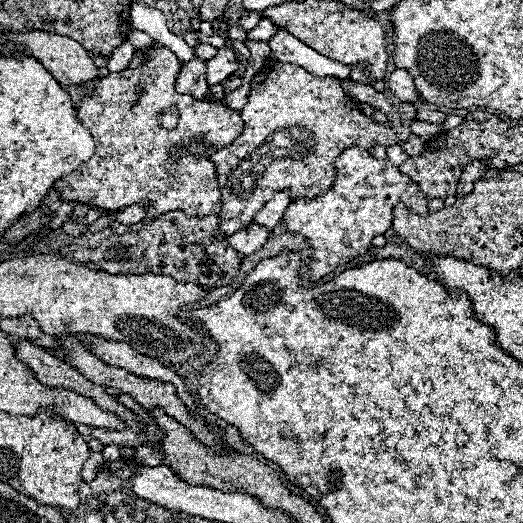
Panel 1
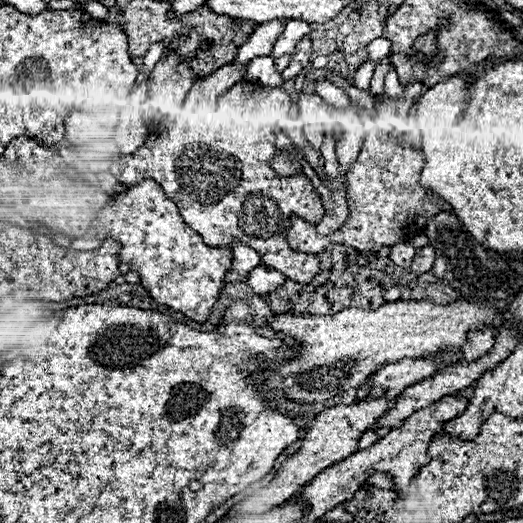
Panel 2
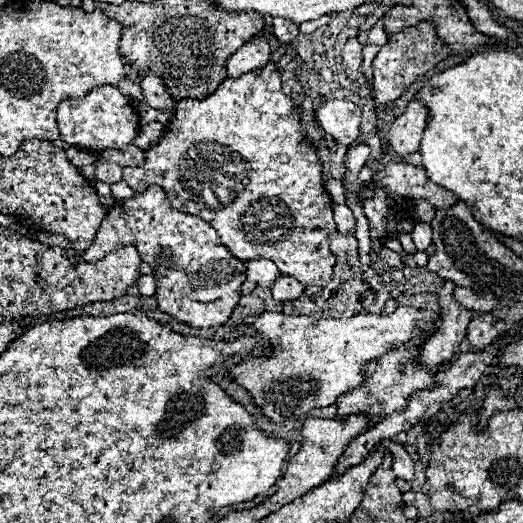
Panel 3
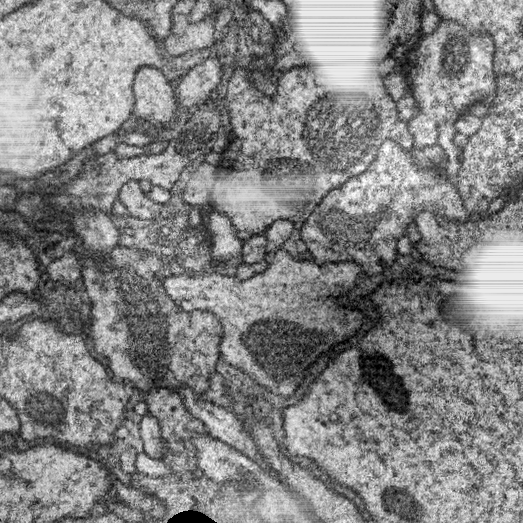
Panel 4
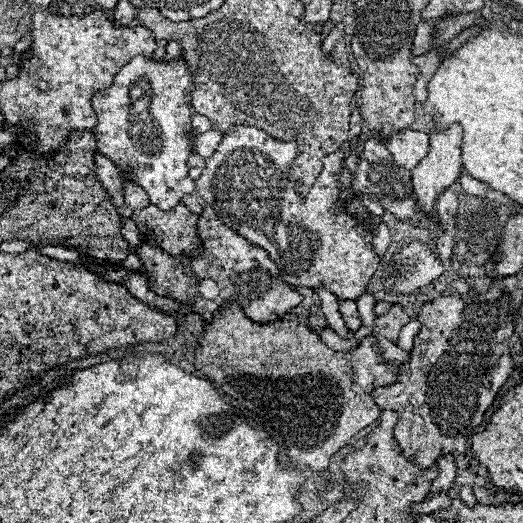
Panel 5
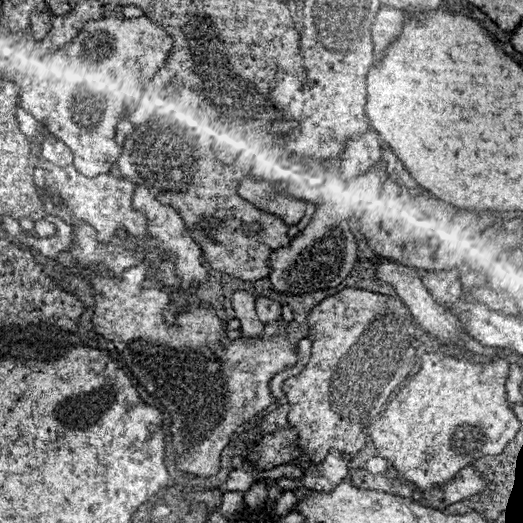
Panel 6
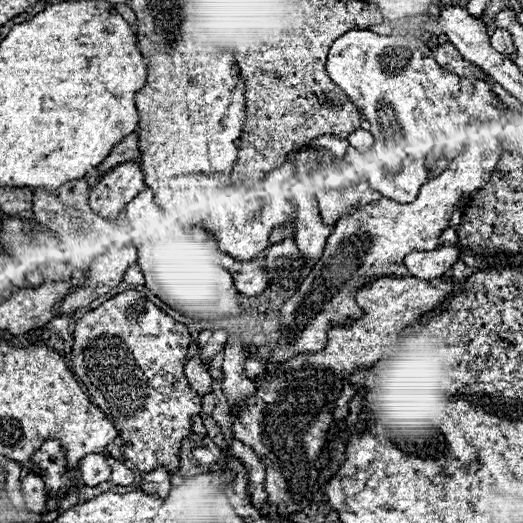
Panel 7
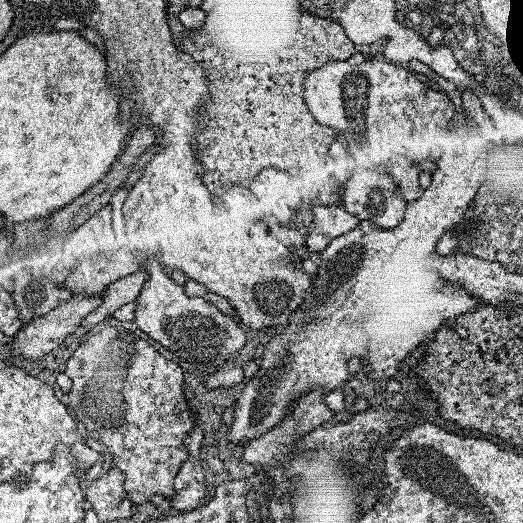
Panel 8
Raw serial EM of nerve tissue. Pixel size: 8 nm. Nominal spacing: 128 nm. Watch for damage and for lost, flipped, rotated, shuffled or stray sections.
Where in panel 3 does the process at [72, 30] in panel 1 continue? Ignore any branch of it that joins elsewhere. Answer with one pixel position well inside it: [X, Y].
[451, 25]

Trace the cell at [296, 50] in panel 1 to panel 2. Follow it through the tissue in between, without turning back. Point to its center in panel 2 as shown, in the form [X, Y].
[260, 42]

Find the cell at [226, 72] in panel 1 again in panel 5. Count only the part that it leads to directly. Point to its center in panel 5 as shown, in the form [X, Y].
[407, 147]

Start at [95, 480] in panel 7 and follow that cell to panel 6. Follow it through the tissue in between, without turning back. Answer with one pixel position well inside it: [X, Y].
[377, 466]

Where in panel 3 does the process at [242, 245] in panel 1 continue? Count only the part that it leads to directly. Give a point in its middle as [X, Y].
[286, 288]

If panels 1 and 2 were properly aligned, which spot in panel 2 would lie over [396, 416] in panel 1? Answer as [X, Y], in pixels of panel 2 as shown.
[109, 448]

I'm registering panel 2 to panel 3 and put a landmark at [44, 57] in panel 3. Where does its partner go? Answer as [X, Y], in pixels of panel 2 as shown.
[53, 58]

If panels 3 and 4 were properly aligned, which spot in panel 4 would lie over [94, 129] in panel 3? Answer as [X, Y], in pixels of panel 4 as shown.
[459, 83]

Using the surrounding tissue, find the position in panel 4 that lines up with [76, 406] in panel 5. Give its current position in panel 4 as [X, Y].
[522, 344]

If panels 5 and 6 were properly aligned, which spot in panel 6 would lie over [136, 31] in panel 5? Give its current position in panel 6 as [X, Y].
[93, 1]

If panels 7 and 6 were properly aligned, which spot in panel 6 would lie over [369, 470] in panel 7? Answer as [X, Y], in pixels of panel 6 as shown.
[109, 450]

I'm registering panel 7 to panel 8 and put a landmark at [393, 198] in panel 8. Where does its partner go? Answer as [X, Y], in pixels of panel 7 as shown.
[413, 175]

